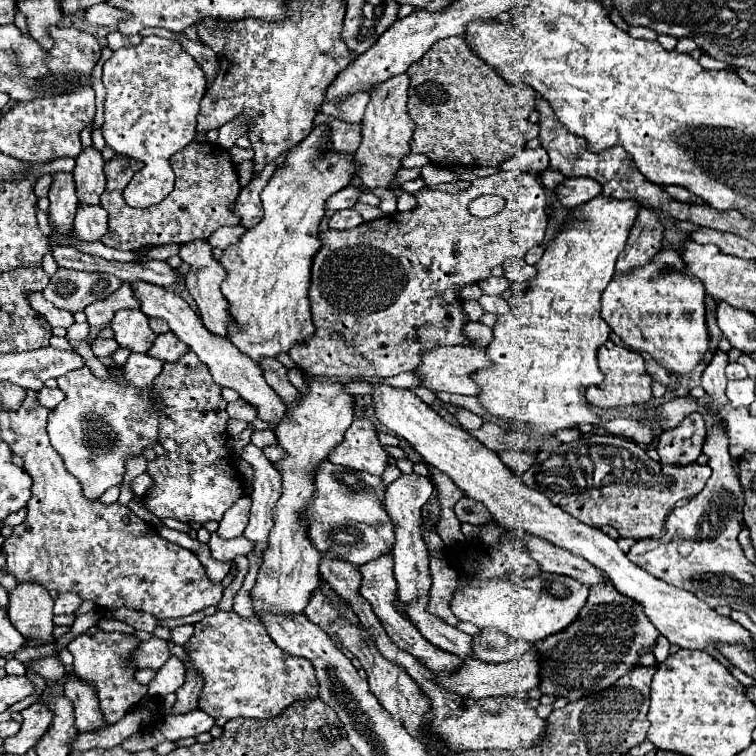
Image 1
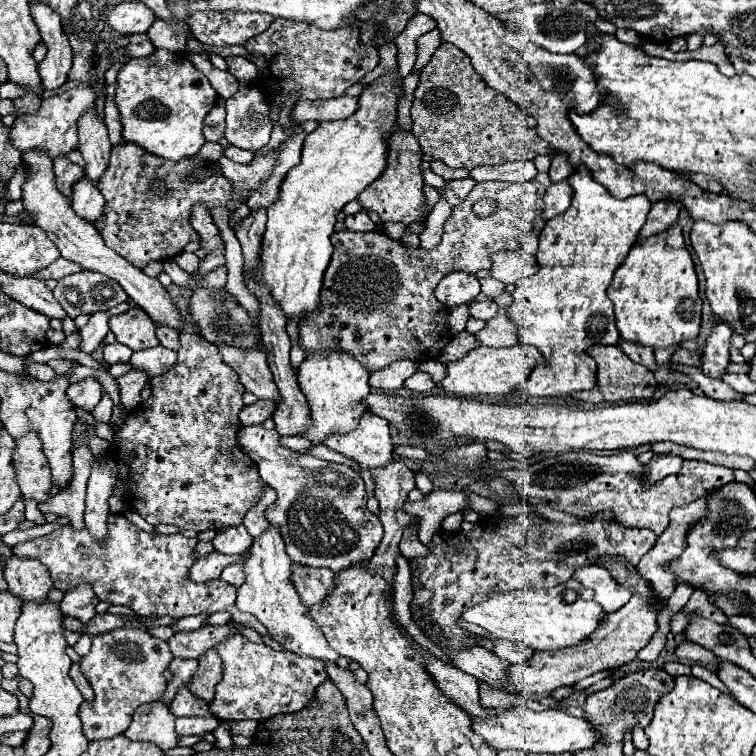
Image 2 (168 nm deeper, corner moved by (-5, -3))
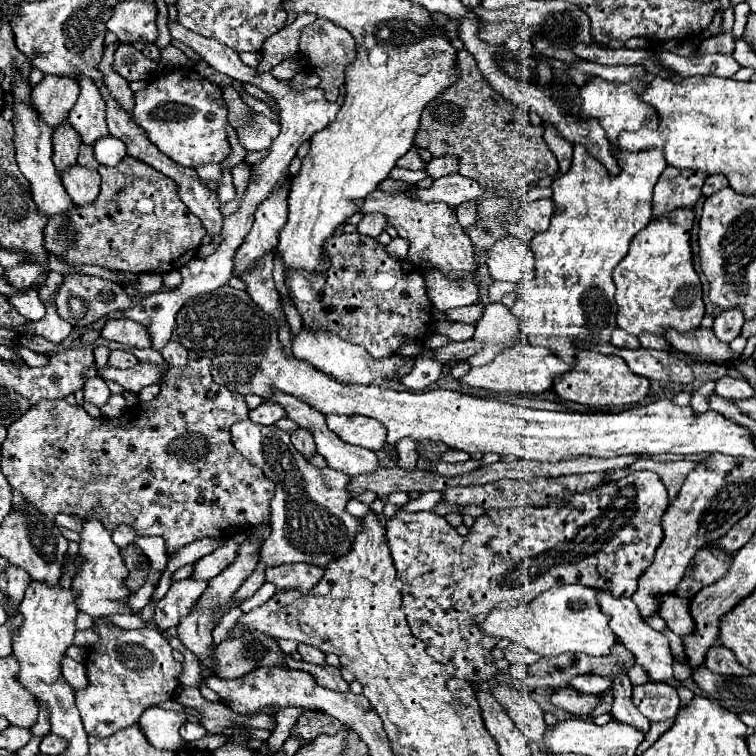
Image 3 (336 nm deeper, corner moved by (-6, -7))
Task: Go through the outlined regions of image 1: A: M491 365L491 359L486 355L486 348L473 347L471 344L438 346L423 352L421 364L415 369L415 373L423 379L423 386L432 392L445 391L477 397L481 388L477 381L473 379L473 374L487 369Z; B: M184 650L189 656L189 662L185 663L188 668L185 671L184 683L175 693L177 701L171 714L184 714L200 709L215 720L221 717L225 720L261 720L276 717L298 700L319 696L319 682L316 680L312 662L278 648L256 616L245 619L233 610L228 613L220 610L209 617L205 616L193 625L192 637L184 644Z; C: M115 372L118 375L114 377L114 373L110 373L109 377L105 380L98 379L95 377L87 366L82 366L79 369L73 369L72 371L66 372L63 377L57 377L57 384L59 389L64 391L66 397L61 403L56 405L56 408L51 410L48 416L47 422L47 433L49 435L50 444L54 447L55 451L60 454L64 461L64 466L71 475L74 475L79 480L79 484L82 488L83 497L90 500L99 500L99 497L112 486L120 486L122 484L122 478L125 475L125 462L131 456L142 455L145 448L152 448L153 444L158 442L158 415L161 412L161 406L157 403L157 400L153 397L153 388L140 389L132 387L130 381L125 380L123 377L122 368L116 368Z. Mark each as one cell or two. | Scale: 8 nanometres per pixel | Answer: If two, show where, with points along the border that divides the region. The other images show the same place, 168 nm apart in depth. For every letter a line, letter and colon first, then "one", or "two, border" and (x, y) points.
A: one
B: two, border (188, 667), (192, 667), (202, 678), (203, 684), (197, 700), (198, 708)
C: one

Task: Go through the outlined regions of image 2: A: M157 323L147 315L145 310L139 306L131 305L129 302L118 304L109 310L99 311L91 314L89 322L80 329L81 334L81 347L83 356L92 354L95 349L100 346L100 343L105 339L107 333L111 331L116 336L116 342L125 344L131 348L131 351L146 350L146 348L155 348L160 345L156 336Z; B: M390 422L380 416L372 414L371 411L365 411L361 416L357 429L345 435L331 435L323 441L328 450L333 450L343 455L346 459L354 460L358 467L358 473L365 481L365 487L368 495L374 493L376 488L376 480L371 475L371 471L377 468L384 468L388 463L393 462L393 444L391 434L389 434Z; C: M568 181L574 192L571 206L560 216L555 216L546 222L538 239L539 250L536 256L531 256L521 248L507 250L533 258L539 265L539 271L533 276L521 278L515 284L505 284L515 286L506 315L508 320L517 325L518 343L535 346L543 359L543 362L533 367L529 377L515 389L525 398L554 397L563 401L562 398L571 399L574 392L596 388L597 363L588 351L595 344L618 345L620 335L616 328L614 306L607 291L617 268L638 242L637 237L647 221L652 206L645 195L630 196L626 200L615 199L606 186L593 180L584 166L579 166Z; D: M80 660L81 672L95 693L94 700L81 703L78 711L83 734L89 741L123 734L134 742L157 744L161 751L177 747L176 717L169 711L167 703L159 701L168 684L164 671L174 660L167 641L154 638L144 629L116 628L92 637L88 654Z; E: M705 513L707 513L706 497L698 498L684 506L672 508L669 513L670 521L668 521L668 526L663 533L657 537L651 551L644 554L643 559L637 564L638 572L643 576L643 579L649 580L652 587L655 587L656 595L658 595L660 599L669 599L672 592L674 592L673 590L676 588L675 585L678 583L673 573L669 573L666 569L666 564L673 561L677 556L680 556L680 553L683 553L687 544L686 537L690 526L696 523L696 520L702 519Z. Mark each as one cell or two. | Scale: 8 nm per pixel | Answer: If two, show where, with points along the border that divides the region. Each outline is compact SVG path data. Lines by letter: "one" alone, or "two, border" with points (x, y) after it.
A: two, border (131, 305), (126, 311), (119, 312), (108, 321), (108, 328), (110, 330)
B: one
C: one
D: two, border (158, 701), (154, 700), (143, 703), (132, 714), (129, 724), (123, 733)
E: one

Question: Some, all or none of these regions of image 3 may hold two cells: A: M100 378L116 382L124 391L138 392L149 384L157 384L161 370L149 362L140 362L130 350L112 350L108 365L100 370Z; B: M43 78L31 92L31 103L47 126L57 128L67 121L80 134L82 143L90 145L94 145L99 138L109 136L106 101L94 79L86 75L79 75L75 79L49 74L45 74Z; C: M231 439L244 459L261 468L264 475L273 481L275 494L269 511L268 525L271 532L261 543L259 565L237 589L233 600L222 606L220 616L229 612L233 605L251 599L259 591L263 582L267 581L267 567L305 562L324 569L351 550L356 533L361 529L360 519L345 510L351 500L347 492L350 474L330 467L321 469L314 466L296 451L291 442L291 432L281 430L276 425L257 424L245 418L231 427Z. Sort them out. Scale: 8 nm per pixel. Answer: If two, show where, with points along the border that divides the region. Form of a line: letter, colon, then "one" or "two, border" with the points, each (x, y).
A: two, border (139, 361), (130, 367), (124, 368), (107, 365)
B: two, border (75, 79), (78, 94), (69, 110), (67, 120)
C: one

